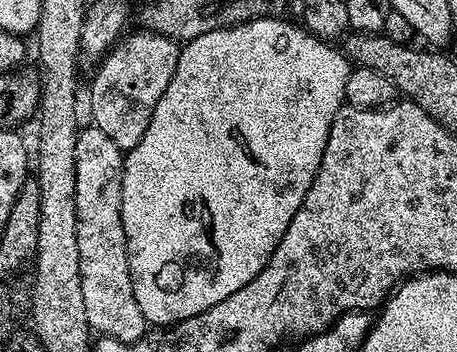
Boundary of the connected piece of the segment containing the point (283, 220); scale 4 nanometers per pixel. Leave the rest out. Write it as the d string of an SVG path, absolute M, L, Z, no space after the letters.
M266 16L244 24L234 24L232 28L209 30L209 34L201 34L201 38L186 41L180 47L173 78L169 78L169 86L165 86L165 94L161 94L145 134L141 134L141 142L137 142L137 146L133 146L123 157L121 222L127 243L129 278L133 282L133 298L137 298L137 306L141 306L141 314L148 325L170 326L176 320L201 314L201 310L217 306L217 302L229 298L229 294L237 294L241 286L253 282L277 250L285 230L289 230L293 214L297 214L305 194L309 194L309 186L313 186L333 118L347 99L345 82L349 82L353 65L338 47L317 39L306 28L295 24L290 24L287 18Z

